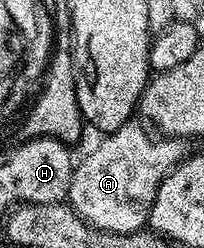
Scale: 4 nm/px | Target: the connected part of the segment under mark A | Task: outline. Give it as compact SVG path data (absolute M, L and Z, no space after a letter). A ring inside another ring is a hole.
M129 122L121 126L116 132L108 132L103 140L87 157L81 159L75 165L75 173L71 176L71 185L67 191L69 201L75 213L102 232L138 232L148 223L148 213L157 196L159 184L170 174L175 167L185 158L183 152L184 141L179 138L163 138L158 140L150 136L142 123Z

